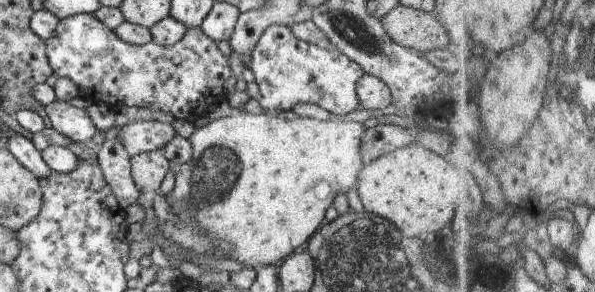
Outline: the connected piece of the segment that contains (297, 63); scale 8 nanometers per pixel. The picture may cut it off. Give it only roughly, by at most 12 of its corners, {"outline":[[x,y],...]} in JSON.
{"outline":[[265,28],[250,56],[267,113],[359,108],[363,68],[337,50]]}

